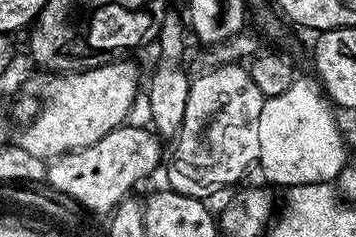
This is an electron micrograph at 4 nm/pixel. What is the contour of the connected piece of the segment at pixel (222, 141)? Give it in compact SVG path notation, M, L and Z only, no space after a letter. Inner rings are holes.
M242 63L222 64L196 75L191 80L182 129L175 140L170 187L183 196L204 201L221 185L237 181L260 156L260 118L265 100L250 69Z

